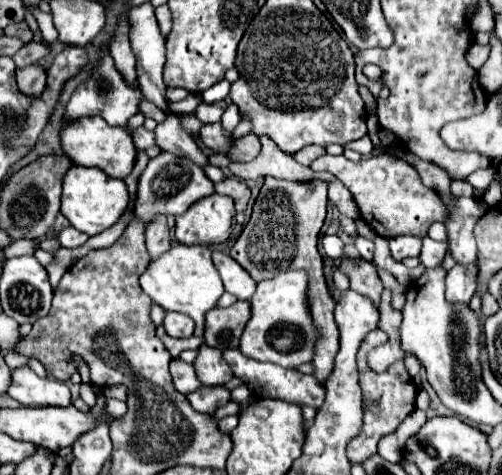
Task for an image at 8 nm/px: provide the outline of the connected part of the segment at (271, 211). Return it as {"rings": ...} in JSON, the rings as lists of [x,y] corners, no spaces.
{"rings":[[[267,177],[265,185],[261,187],[261,193],[253,205],[251,219],[245,225],[245,229],[241,231],[239,239],[235,241],[235,245],[229,253],[237,263],[243,265],[243,269],[247,269],[251,273],[251,277],[253,275],[271,275],[271,265],[285,265],[287,269],[305,269],[309,273],[309,303],[313,307],[315,325],[321,331],[321,341],[317,341],[317,353],[313,359],[313,367],[315,367],[315,377],[321,383],[325,383],[327,375],[333,371],[335,355],[339,351],[339,329],[333,319],[335,301],[329,293],[329,285],[327,285],[327,279],[323,273],[323,259],[317,249],[319,231],[323,227],[325,213],[327,213],[327,183],[325,181],[285,181],[285,179]]]}

